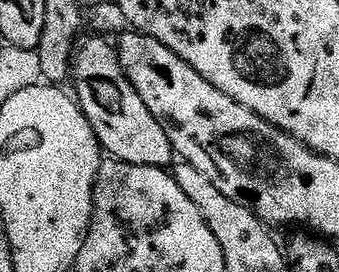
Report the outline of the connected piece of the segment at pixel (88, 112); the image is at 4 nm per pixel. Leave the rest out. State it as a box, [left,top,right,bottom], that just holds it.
[71,39,175,168]

